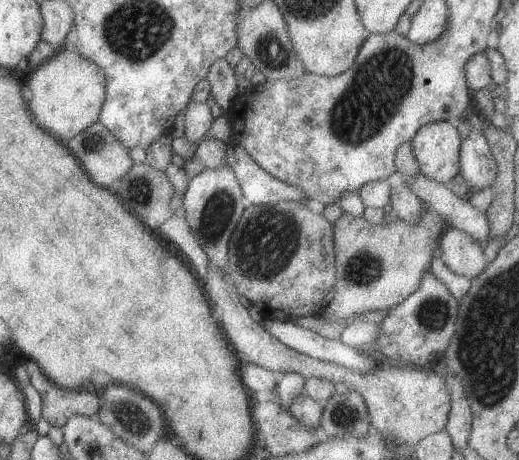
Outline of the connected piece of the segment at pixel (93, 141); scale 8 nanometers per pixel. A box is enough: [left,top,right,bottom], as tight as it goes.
[68,121,135,188]

